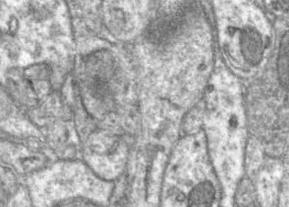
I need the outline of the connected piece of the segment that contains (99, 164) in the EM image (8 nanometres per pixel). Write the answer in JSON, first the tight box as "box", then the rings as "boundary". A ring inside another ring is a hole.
{"box":[79,129,129,181],"boundary":[[[96,129],[79,147],[79,158],[101,179],[115,181],[125,169],[129,147],[121,136]]]}

